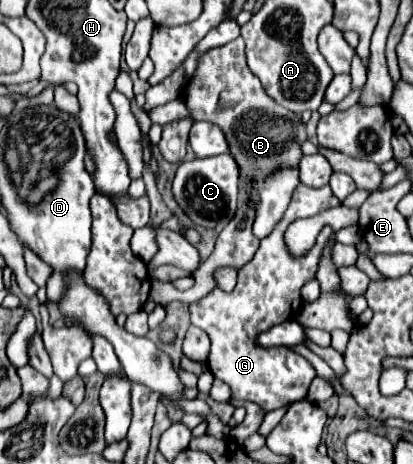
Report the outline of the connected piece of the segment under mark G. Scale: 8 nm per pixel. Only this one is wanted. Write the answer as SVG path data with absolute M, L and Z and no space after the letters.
M298 185L298 189L292 195L288 211L284 213L282 221L274 227L274 233L260 241L260 247L252 257L252 261L248 261L244 269L240 269L238 285L234 287L234 291L226 293L226 291L212 289L208 297L202 299L202 303L198 301L190 305L192 325L198 325L200 329L204 329L212 341L208 369L212 371L214 377L218 377L230 387L232 401L238 401L238 399L252 401L252 403L258 403L262 409L272 411L278 407L288 407L306 397L312 379L316 377L316 371L312 365L304 357L290 351L288 347L260 349L255 344L255 340L260 332L267 331L275 324L282 323L298 313L298 303L302 307L300 289L308 281L316 279L322 251L334 233L332 227L326 225L320 231L312 251L306 257L296 259L286 251L282 241L286 227L294 219L318 215L320 211L332 209L336 205L340 205L340 201L328 185L320 189Z

